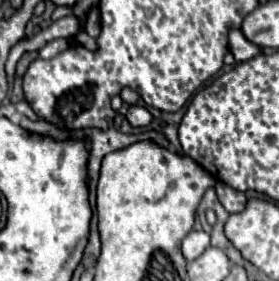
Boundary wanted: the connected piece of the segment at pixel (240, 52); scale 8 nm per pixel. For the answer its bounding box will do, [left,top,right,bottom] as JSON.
[228,28,260,62]

